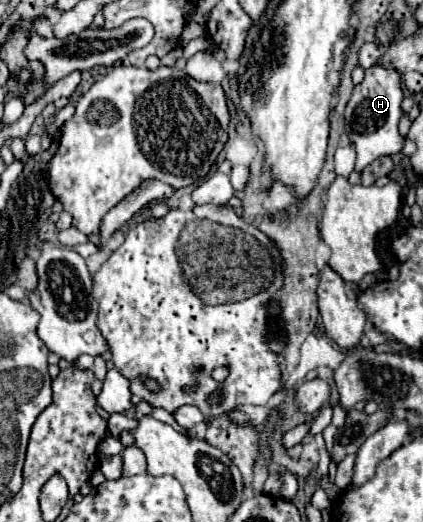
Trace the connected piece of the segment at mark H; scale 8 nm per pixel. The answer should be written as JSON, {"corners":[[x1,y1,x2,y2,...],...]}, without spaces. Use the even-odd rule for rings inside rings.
{"corners":[[371,66,369,70,365,70,365,80,355,86,345,110,347,136,357,150,357,172,361,172,369,162,379,156,393,156,401,152,405,142,405,138,397,132,397,124,401,118,401,100,401,76,395,70,385,70,383,66]]}

